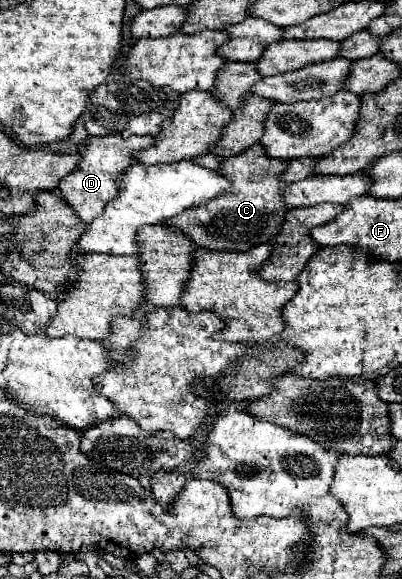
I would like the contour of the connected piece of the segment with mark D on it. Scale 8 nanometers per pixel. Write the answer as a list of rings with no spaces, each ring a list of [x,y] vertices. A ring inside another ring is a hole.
[[[91,136],[87,140],[87,146],[81,150],[83,160],[79,162],[79,166],[59,182],[63,200],[67,200],[81,216],[81,220],[89,224],[95,216],[99,216],[99,212],[103,212],[107,202],[117,196],[117,178],[123,174],[123,170],[137,162],[137,152],[151,148],[155,140],[155,136],[129,136],[127,140],[121,136]]]

